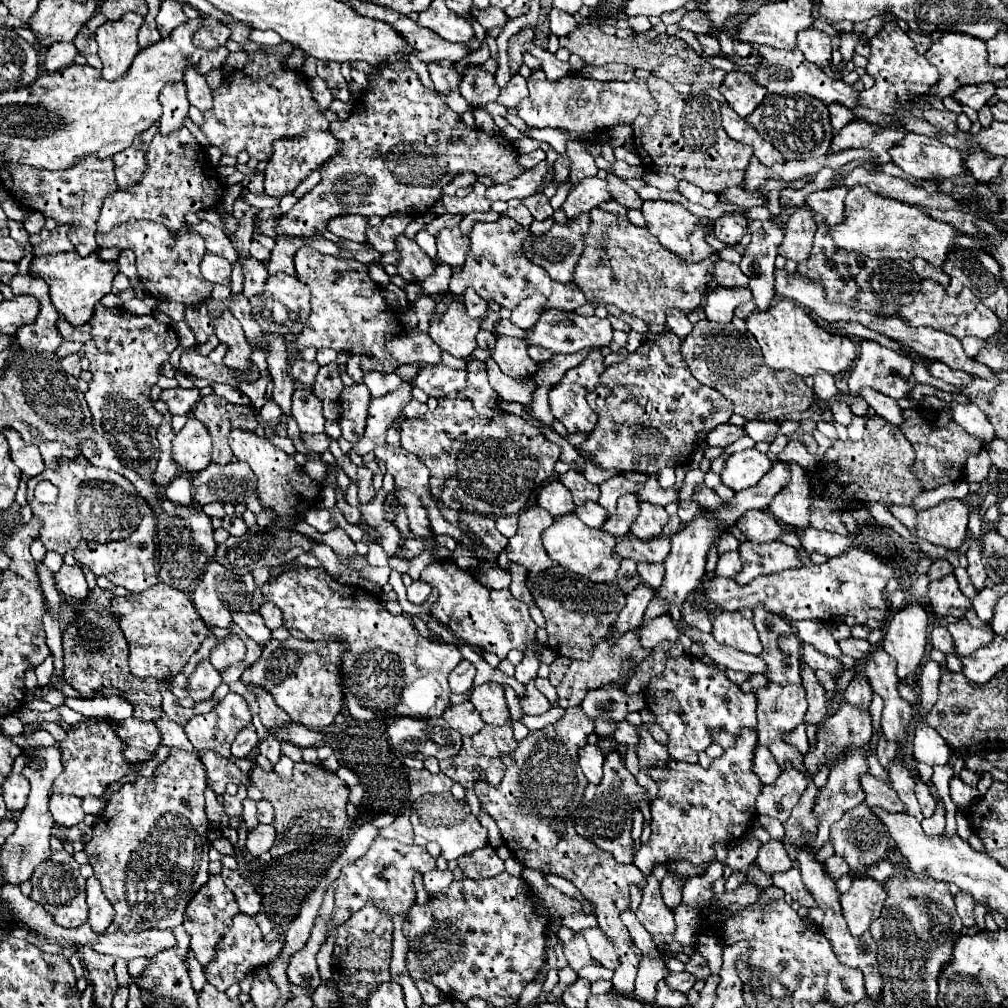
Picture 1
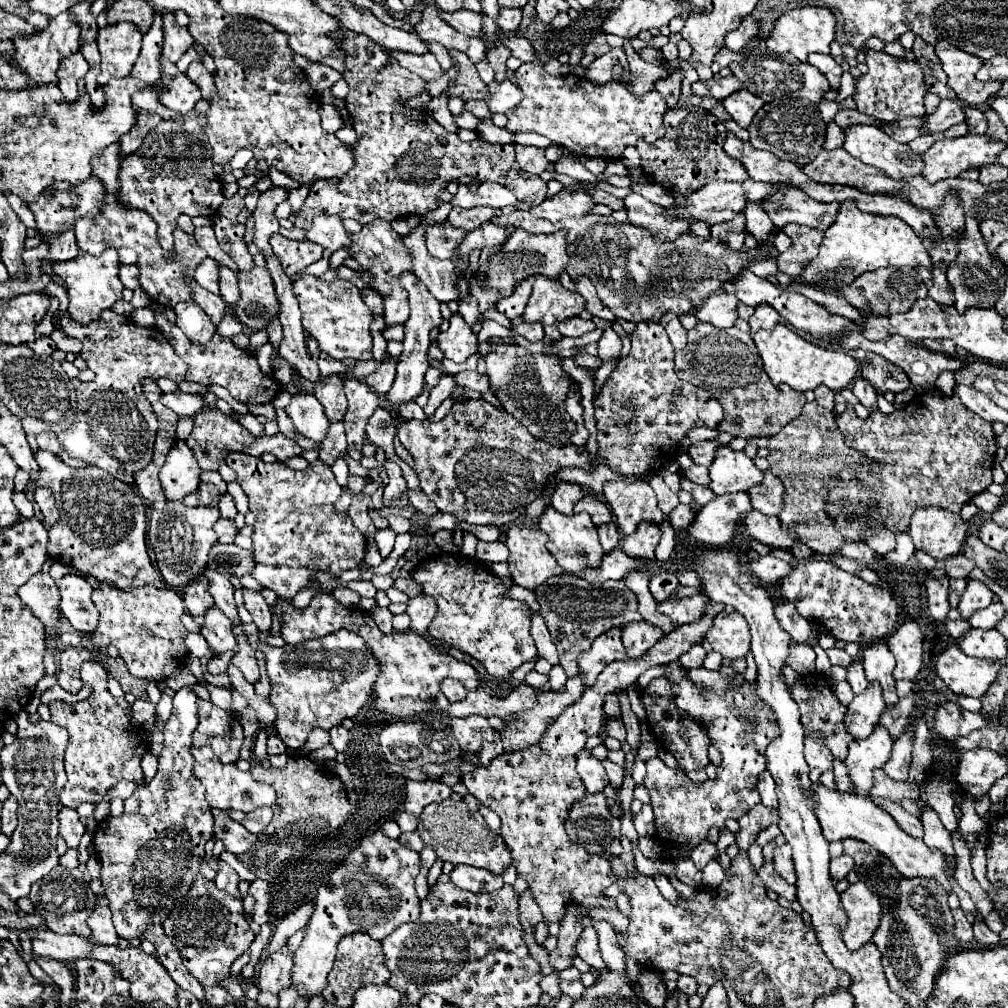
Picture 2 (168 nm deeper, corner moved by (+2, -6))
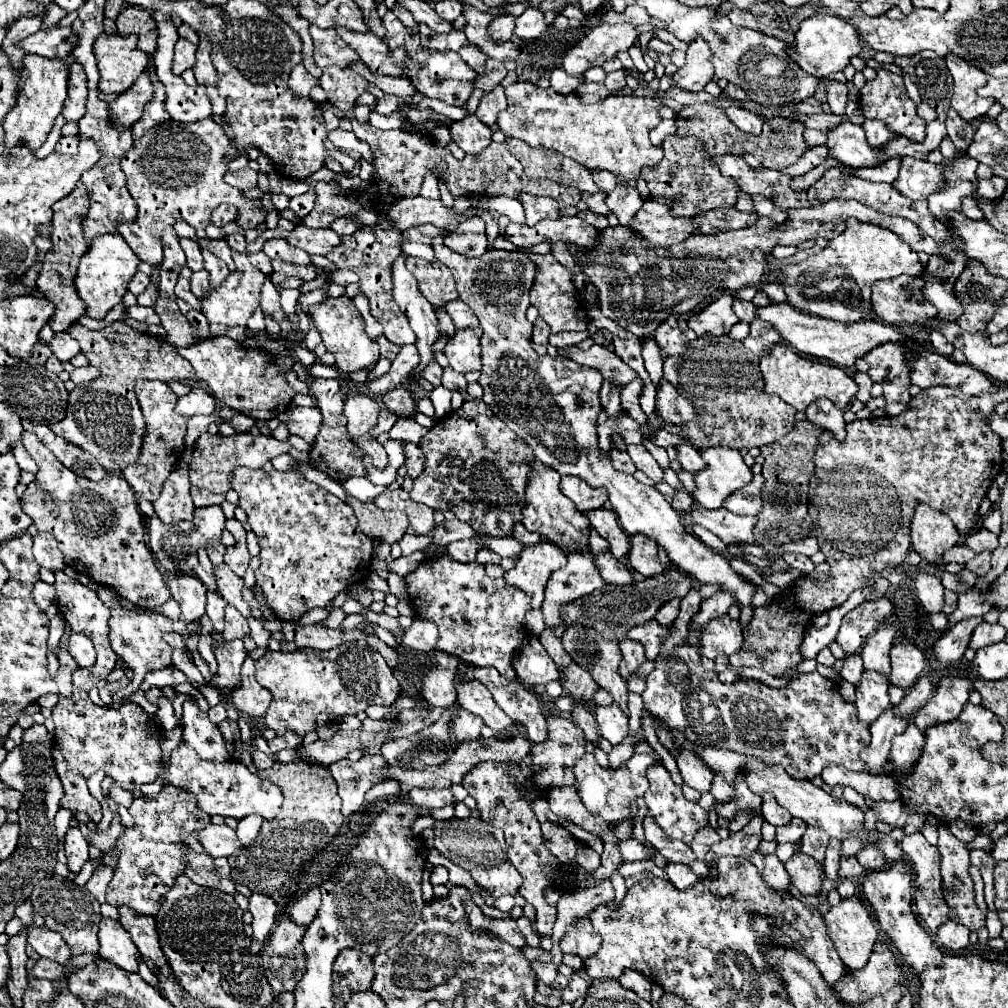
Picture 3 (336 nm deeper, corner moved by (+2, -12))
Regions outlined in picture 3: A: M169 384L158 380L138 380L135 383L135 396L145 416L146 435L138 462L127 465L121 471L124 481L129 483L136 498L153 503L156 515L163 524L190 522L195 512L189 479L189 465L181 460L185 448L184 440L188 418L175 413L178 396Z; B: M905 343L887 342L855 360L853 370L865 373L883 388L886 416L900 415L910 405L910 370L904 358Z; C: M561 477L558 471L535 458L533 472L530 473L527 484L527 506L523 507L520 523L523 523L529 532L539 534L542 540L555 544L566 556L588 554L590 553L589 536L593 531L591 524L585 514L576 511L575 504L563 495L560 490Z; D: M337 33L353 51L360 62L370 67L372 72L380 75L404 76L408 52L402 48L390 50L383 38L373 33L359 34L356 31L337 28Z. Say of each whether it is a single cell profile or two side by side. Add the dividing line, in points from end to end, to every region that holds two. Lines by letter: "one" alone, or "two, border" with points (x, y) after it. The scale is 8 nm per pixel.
A: two, border (180, 460), (166, 476), (154, 503)
B: one
C: one
D: one

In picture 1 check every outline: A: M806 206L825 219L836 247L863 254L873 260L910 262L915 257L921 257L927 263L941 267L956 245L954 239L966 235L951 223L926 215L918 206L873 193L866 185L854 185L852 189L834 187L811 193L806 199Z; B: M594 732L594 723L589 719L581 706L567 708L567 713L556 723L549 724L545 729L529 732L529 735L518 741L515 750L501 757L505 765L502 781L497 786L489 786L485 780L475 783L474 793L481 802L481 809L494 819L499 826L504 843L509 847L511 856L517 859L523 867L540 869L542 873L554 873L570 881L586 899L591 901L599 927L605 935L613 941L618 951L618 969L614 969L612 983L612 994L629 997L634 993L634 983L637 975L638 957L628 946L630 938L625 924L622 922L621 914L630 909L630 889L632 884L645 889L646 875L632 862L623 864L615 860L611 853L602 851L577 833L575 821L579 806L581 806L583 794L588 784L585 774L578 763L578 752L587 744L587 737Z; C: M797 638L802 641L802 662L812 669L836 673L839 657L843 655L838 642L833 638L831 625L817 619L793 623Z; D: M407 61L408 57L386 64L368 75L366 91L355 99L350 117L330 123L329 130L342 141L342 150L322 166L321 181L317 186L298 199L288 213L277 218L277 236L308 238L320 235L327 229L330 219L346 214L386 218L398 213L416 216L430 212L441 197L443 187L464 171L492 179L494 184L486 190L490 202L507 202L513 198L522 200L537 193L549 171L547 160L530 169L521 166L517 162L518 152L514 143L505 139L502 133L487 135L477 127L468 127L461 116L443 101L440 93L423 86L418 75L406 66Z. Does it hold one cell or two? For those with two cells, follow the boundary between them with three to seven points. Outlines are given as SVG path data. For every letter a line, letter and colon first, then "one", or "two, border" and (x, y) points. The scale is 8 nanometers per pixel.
A: two, border (848, 189), (844, 199), (844, 218), (839, 223), (830, 227)
B: one
C: two, border (802, 643), (808, 643), (818, 652), (838, 659)
D: two, border (526, 169), (513, 179), (494, 184)

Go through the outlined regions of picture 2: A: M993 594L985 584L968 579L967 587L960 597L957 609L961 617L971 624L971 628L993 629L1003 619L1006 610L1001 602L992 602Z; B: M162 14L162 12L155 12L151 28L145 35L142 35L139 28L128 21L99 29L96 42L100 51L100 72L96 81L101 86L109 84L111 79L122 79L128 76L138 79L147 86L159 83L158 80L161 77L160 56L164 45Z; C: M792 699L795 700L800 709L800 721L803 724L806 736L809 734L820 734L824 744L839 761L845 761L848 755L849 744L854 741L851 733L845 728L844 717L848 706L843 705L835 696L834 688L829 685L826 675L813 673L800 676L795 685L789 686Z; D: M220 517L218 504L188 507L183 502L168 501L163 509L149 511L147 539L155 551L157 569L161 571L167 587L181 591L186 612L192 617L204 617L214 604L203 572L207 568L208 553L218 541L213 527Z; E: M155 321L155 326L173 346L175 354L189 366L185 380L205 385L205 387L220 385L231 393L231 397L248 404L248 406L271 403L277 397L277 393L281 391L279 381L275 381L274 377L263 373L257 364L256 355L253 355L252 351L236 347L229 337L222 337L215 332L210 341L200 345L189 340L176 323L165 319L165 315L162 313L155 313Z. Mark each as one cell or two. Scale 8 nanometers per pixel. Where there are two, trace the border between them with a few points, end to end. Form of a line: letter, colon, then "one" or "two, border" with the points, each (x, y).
A: two, border (991, 601), (985, 608), (977, 610), (968, 620)
B: two, border (142, 35), (141, 46), (129, 73), (130, 75)
C: one
D: two, border (202, 573), (191, 581), (180, 590)
E: one

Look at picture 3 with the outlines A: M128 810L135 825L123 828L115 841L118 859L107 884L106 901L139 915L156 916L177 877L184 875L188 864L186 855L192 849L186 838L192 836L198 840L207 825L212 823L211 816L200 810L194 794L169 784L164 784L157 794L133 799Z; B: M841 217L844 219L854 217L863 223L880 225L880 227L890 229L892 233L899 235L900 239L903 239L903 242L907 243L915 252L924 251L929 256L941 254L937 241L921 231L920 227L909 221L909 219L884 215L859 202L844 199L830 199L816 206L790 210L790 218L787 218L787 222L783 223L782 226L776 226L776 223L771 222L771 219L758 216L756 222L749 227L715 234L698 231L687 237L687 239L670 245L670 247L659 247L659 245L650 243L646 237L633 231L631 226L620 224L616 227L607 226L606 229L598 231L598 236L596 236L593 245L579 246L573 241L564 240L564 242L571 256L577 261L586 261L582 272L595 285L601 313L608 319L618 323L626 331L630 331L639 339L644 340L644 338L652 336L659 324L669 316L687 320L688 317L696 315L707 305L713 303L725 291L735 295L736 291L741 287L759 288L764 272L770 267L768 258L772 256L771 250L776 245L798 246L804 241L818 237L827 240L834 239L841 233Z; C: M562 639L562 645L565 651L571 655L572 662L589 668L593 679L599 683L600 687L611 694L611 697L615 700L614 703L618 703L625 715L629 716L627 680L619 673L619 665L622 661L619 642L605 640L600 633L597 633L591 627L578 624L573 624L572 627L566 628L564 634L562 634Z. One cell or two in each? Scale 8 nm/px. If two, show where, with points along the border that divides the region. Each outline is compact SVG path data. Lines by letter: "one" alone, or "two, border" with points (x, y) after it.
A: one
B: one
C: one

